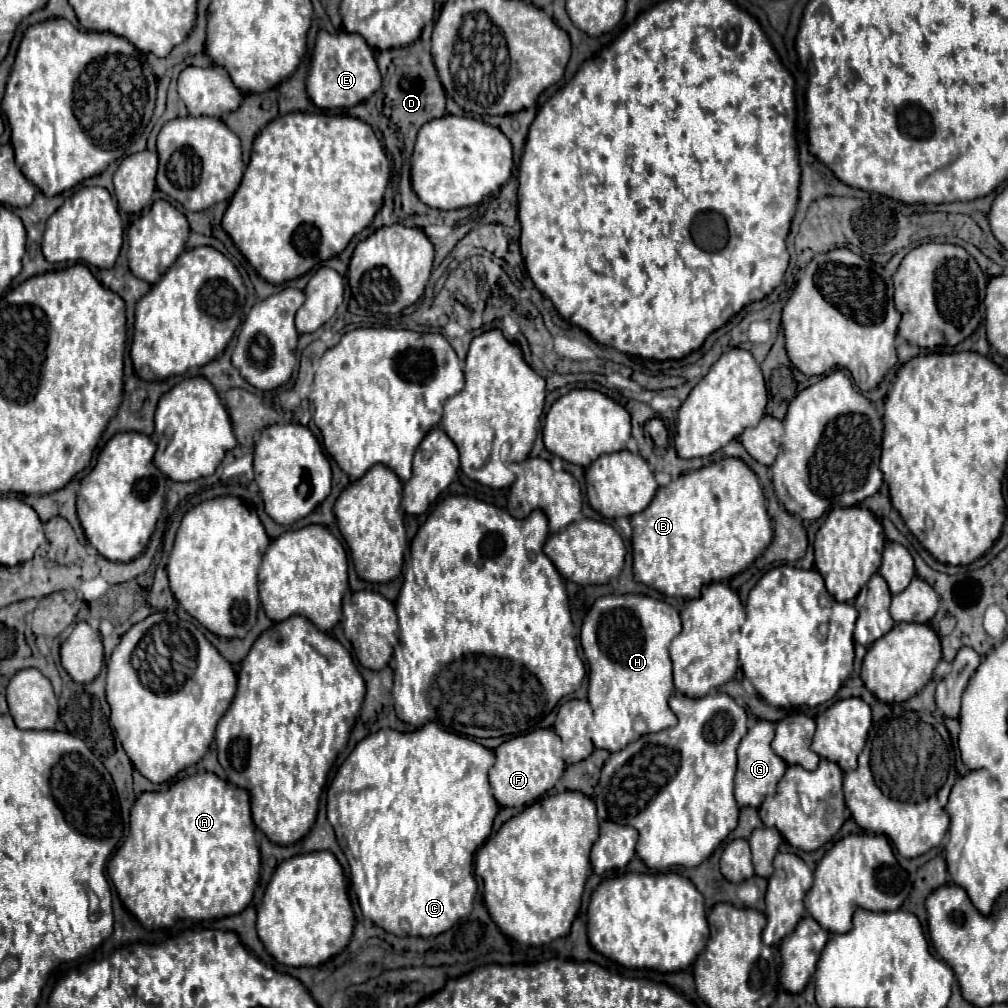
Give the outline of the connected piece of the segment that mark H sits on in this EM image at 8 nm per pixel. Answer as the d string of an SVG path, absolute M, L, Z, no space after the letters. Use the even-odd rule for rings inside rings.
M636 593L596 599L580 631L580 645L590 665L588 701L594 711L592 741L596 747L620 751L638 739L638 733L632 729L632 717L636 713L644 717L648 733L676 725L676 715L668 707L674 691L668 647L680 631L680 613L660 599Z

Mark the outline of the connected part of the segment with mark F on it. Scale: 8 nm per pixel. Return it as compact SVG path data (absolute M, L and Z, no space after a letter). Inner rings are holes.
M536 729L532 733L508 739L494 749L496 765L490 769L490 785L494 789L496 801L502 807L522 807L534 803L546 791L550 791L564 771L564 761L554 751L554 747L560 743L562 741L554 729Z

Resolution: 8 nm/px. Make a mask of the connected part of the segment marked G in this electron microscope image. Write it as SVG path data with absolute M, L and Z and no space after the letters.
M756 721L754 727L746 733L746 737L740 741L738 747L738 769L736 769L736 779L734 779L734 797L738 805L750 805L750 807L760 807L766 795L776 793L776 785L780 777L786 771L786 761L778 757L772 749L772 739L774 739L774 723L772 721Z

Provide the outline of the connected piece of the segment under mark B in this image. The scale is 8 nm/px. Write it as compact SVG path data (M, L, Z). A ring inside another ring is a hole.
M724 457L724 459L716 461L716 463L710 463L708 467L702 467L702 469L696 469L696 471L690 471L690 473L680 475L678 479L670 481L666 487L660 487L658 493L656 493L656 497L652 499L652 503L650 503L644 511L640 511L640 513L636 513L636 515L630 517L630 525L632 525L632 529L634 529L634 533L632 533L634 579L640 581L640 583L644 583L644 585L648 585L648 587L652 587L652 589L656 589L656 591L660 591L660 593L664 593L664 595L682 597L682 599L696 599L696 597L700 597L700 587L702 587L704 583L710 583L710 581L728 581L728 579L732 579L734 575L738 575L740 571L748 569L748 567L756 561L756 557L760 557L762 551L764 551L764 549L770 545L770 541L772 541L772 519L768 517L768 511L766 511L766 497L764 497L764 493L762 493L762 487L760 487L760 483L758 483L758 477L756 477L756 473L754 473L742 459L738 459L738 457Z

